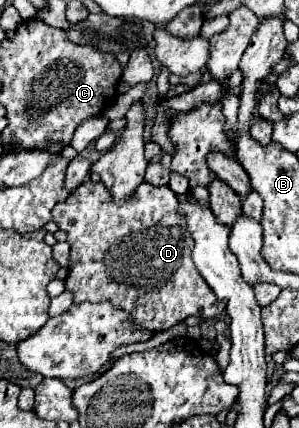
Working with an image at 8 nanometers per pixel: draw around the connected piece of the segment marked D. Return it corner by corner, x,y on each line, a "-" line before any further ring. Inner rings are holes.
86,180
78,186
64,202
58,202
52,208
54,222
60,230
68,232
70,258
68,258
68,278
66,290
72,292
74,304
82,302
110,302
120,310
126,310
138,326
150,332
162,332
178,324
188,316
198,316
202,320
214,320
224,308
226,300
218,300
212,288
194,268
190,258
192,236
186,228
184,216
176,212
178,196
170,186
150,186
148,182
140,184
130,200
124,204
114,204
110,192
102,182

